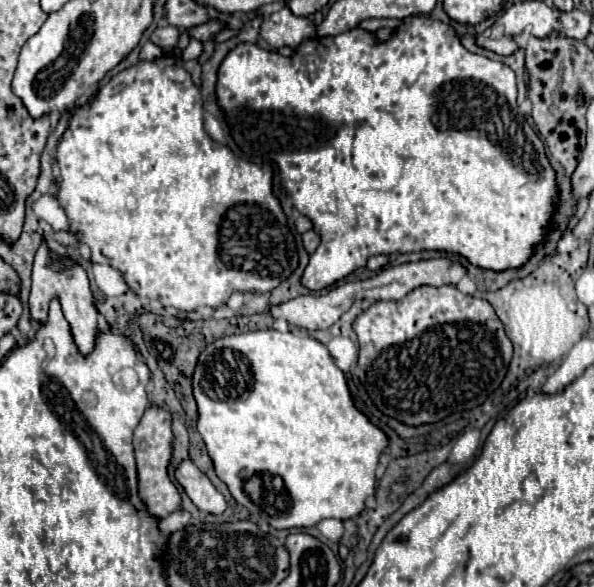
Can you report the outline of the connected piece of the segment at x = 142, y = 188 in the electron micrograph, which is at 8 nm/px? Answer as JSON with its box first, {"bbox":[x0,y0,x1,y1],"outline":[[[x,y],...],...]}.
{"bbox":[56,56,298,312],"outline":[[[160,56],[152,62],[140,60],[138,64],[118,72],[104,84],[88,102],[72,108],[72,118],[68,122],[68,130],[62,134],[56,148],[56,164],[60,168],[60,182],[56,184],[56,202],[64,208],[70,232],[78,242],[90,248],[90,260],[96,264],[110,264],[118,272],[122,272],[130,290],[138,296],[158,300],[164,306],[172,306],[182,312],[192,312],[198,306],[218,308],[224,304],[232,292],[270,292],[282,282],[282,264],[284,264],[284,280],[298,266],[298,252],[292,232],[288,230],[286,216],[280,208],[280,202],[272,196],[272,168],[268,164],[256,166],[254,162],[240,160],[232,154],[232,150],[220,142],[214,142],[204,132],[204,108],[200,90],[194,86],[190,74],[180,66],[174,56]]]}

